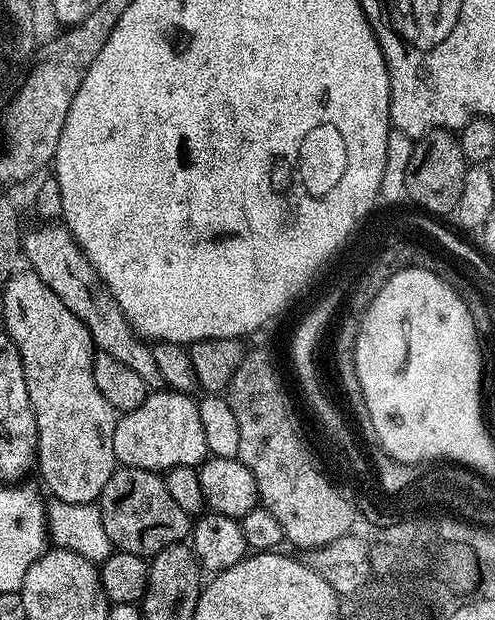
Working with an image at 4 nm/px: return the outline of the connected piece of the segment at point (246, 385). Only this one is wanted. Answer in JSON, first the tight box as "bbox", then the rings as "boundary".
{"bbox":[225,352,353,551],"boundary":[[[257,352],[253,359],[242,362],[225,390],[241,430],[238,458],[249,467],[257,483],[262,508],[277,519],[284,538],[302,551],[320,549],[339,537],[348,536],[352,532],[353,516],[343,500],[338,500],[335,492],[312,469],[304,445],[295,436],[295,425],[287,409],[292,394],[267,360],[263,353]]]}

